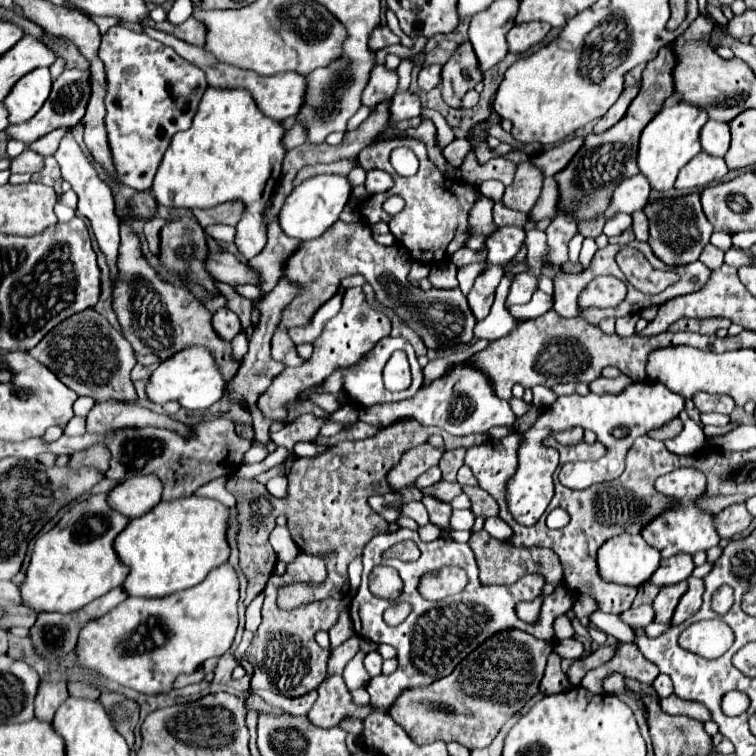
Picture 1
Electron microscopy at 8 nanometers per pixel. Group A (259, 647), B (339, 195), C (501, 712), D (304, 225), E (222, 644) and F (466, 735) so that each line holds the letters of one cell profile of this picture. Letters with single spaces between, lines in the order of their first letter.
A
B D
C F
E

